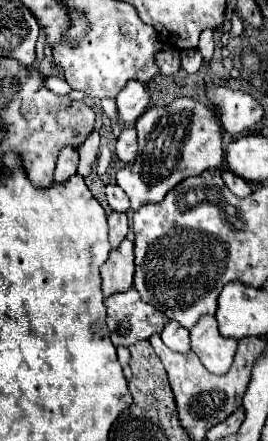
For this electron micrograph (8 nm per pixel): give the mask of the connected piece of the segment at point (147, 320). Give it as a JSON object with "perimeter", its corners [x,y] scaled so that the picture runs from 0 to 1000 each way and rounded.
{"perimeter":[[[504,651],[459,664],[422,664],[392,678],[399,737],[422,782],[496,782],[511,769],[556,769],[631,732],[631,719],[571,692],[526,683]]]}

